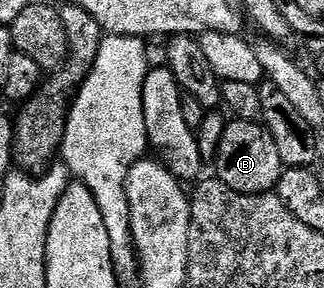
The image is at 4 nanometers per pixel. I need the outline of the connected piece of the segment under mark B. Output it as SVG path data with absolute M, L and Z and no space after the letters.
M233 119L228 122L218 145L216 180L240 193L272 192L284 173L279 147L268 128L258 121Z

